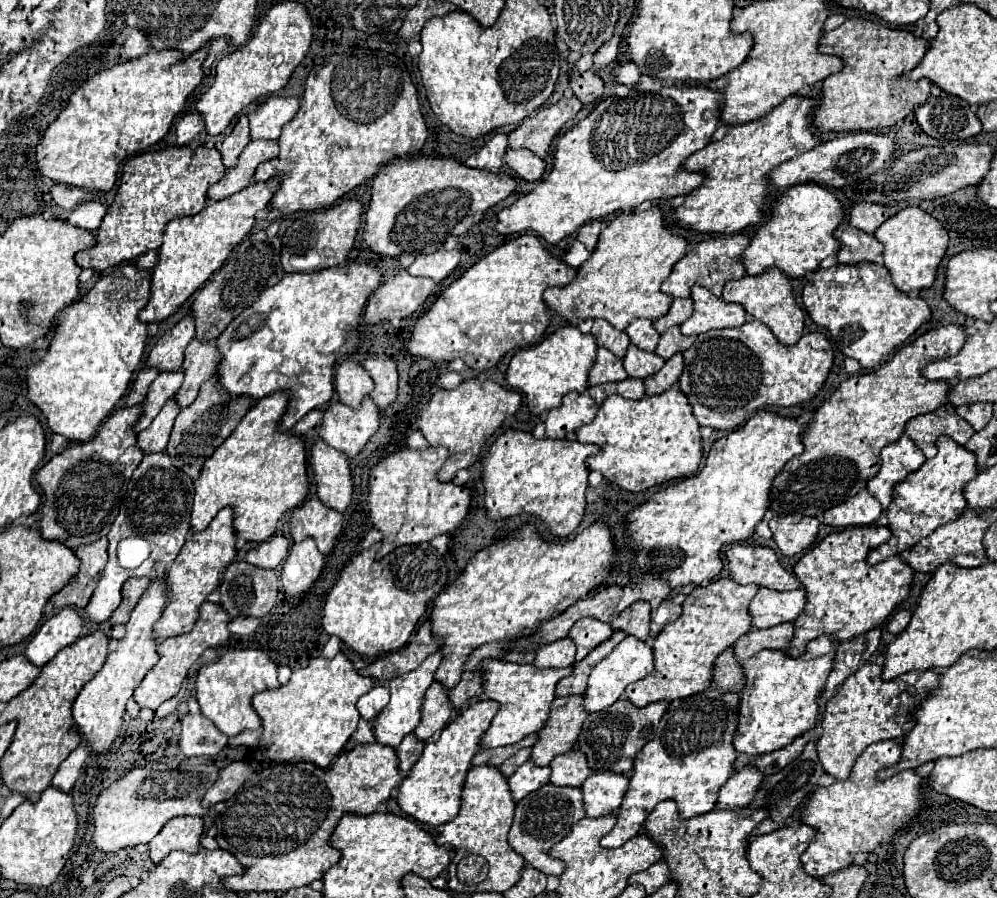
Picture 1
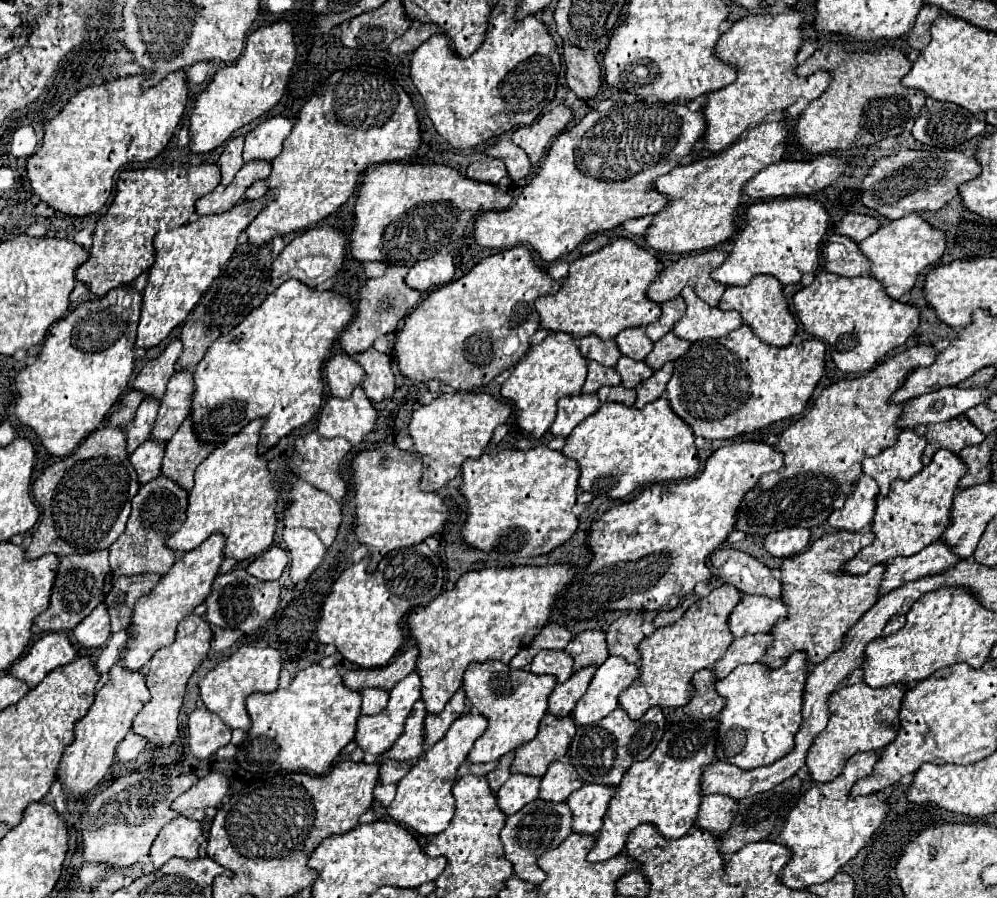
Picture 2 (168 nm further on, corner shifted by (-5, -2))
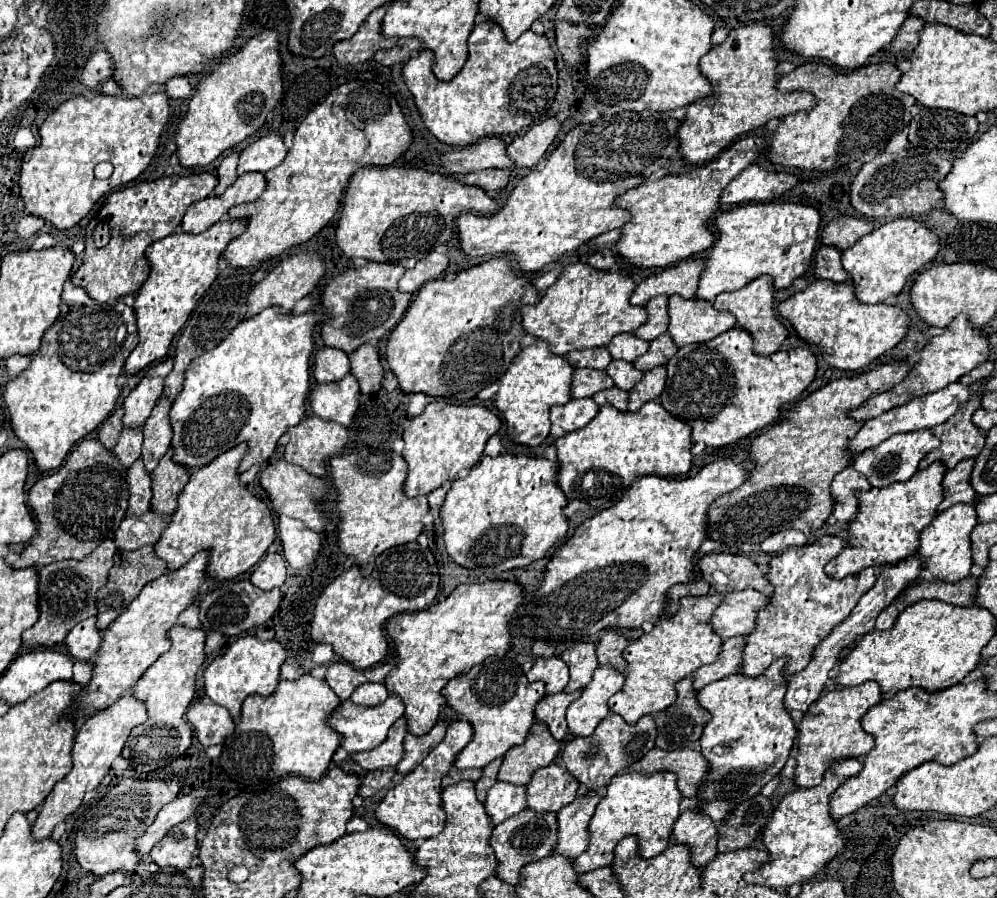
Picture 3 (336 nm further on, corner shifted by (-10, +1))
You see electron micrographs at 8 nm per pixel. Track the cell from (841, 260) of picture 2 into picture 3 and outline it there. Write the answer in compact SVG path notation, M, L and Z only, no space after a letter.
M822 245L816 251L814 273L818 279L828 279L828 281L838 281L838 283L850 281L848 271L844 271L842 267L842 251L828 245Z

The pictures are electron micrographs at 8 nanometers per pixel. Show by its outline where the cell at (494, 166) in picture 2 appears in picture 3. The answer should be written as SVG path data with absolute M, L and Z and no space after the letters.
M484 169L484 171L468 173L464 181L466 181L468 185L476 185L476 187L482 187L482 189L486 189L486 191L492 191L492 189L502 189L502 187L506 187L508 175L510 175L508 169Z

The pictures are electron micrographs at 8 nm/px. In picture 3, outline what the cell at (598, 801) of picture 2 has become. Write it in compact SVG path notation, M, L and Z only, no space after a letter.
M586 791L584 795L578 795L576 801L566 805L566 809L560 809L556 853L576 859L588 849L588 821L592 819L592 813L600 801L602 795Z

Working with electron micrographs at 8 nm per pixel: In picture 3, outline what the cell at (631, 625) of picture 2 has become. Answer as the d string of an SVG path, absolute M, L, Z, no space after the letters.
M610 629L604 633L604 637L598 641L598 661L600 665L612 665L618 671L626 673L628 671L628 661L624 661L622 657L622 649L628 645L628 639L618 633L616 629Z

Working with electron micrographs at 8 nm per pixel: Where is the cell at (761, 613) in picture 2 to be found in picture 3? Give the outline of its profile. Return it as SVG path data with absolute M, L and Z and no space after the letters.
M756 589L728 593L712 617L712 627L722 639L748 635L756 629L756 613L768 605L768 599Z

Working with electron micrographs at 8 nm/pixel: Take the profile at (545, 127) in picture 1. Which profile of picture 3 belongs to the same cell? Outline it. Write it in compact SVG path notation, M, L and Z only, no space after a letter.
M548 117L546 121L540 121L530 127L524 135L518 135L508 145L508 155L516 161L518 167L534 167L550 143L556 139L562 123L556 117Z

